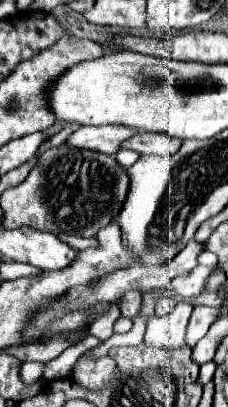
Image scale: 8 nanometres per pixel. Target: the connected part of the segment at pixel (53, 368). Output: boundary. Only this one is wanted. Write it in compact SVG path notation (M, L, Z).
M89 335L89 337L87 337L87 341L77 343L77 345L75 345L75 349L73 349L73 347L69 347L69 349L67 349L67 351L63 351L57 359L49 361L49 363L47 363L47 367L45 367L43 377L45 377L45 379L61 379L61 377L69 377L69 375L71 375L71 371L73 371L73 367L75 367L75 363L77 363L77 359L79 359L85 351L95 349L95 347L97 347L97 345L101 345L101 343L103 343L101 339L97 339L97 337Z

